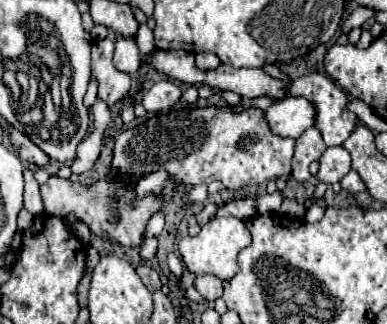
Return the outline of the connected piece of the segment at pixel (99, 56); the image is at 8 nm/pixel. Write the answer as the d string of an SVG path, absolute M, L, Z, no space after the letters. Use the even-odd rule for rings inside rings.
M102 39L92 45L92 77L98 79L98 97L108 105L124 99L130 91L130 75L112 65L114 41Z

